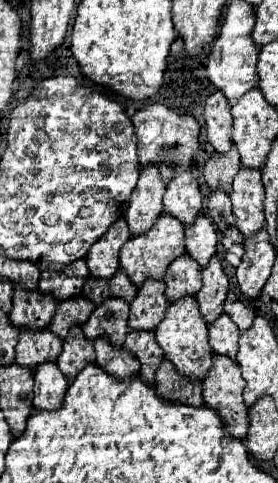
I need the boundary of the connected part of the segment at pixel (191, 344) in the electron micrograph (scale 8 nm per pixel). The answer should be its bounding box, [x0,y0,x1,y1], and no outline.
[156,297,212,381]

